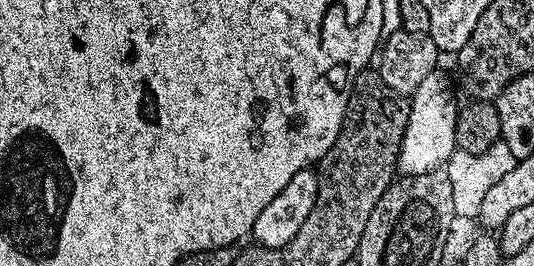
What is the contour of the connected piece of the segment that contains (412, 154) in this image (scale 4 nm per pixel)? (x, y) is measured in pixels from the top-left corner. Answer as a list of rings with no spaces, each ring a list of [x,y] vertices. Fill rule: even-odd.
[[[433,70],[412,93],[411,102],[408,104],[409,124],[395,164],[396,170],[402,176],[422,175],[428,171],[438,170],[457,150],[455,133],[459,103],[453,100],[451,87],[446,83],[447,79],[442,71]]]

